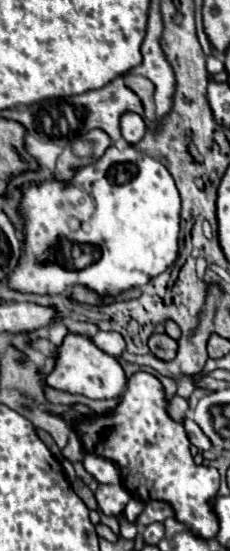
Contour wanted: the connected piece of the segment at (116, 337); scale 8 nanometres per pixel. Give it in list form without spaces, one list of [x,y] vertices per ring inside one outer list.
[[[98,332],[92,342],[108,356],[118,358],[124,352],[124,338],[118,332]]]

